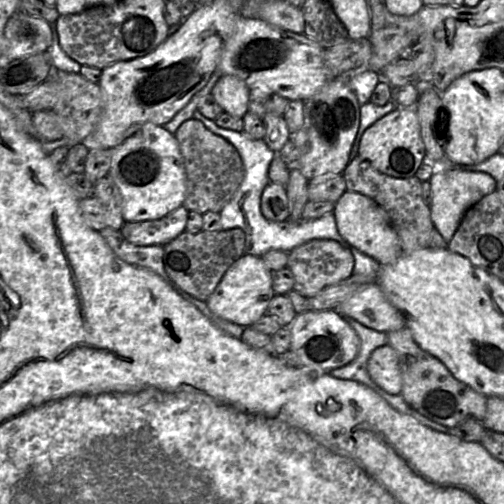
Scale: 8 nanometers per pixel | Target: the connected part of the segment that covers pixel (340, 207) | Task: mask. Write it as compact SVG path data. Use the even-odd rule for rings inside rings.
M345 191L333 210L337 230L342 238L380 265L395 262L402 253L402 244L387 212L373 199L354 191Z

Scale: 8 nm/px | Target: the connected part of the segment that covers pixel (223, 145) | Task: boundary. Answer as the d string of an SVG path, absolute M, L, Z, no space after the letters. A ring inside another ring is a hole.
M199 120L184 121L176 133L186 171L186 197L183 206L188 211L220 212L233 198L245 177L245 167L238 150L226 139L211 132Z

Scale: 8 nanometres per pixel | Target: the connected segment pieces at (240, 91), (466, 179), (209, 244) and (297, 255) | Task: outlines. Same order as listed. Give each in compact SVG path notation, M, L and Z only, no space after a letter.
M221 75L210 95L225 113L242 118L248 111L249 88L235 76Z
M448 168L432 174L430 184L432 191L432 201L429 205L431 219L434 228L449 243L466 211L484 196L495 191L497 181L487 173Z
M240 229L184 231L163 245L163 263L167 276L173 285L190 296L207 301L226 271L244 252L244 233Z
M312 239L288 252L287 267L294 276L294 290L304 297L313 297L326 287L353 275L355 259L350 250L330 239Z

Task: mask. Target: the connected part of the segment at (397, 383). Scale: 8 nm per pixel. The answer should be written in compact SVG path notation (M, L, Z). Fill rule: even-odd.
M389 345L376 348L367 363L371 379L385 392L401 395L402 373L397 352Z

